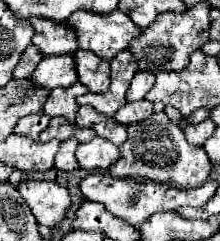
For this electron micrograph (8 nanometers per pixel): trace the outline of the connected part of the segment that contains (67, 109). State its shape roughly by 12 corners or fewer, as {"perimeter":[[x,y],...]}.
{"perimeter":[[81,82],[55,88],[43,112],[75,122],[77,96],[89,90]]}

